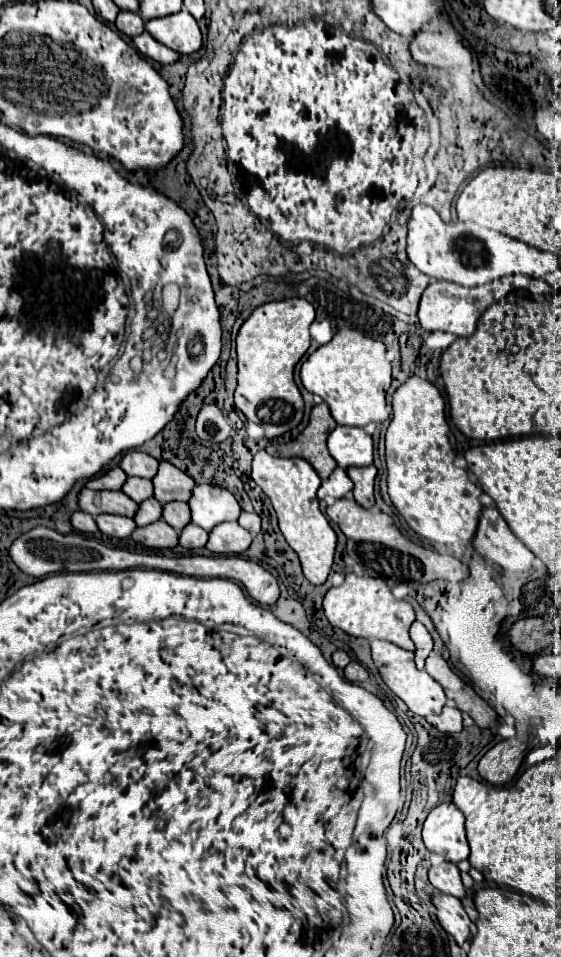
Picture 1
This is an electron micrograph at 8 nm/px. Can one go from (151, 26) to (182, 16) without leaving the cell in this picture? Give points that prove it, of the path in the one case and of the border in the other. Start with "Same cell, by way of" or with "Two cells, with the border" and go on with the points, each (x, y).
Same cell, by way of (166, 24)

